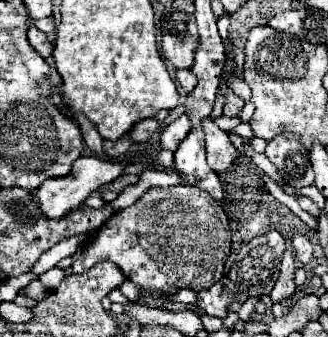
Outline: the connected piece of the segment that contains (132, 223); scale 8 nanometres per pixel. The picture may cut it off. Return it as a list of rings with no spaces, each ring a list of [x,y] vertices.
[[[176,185],[176,187],[154,187],[154,189],[150,189],[150,191],[146,191],[132,207],[126,207],[126,209],[122,209],[122,211],[116,211],[98,231],[96,231],[96,235],[92,235],[74,255],[72,255],[72,271],[74,273],[84,273],[84,271],[88,271],[92,265],[96,265],[96,263],[100,263],[100,261],[104,261],[104,259],[110,259],[110,261],[114,261],[118,267],[120,267],[120,271],[126,275],[126,279],[130,279],[130,281],[134,281],[140,289],[142,289],[142,295],[140,295],[140,299],[136,301],[138,305],[146,305],[150,299],[154,299],[156,295],[154,293],[164,293],[164,295],[174,295],[176,291],[180,291],[180,289],[184,289],[184,287],[188,287],[188,289],[192,289],[192,291],[204,291],[204,289],[210,289],[220,277],[222,277],[222,271],[224,271],[224,261],[226,261],[226,257],[228,257],[228,253],[230,253],[230,227],[228,227],[228,217],[226,217],[226,213],[224,213],[224,209],[222,209],[222,205],[214,199],[214,197],[210,197],[204,189],[198,189],[198,187],[190,187],[190,185]]]

